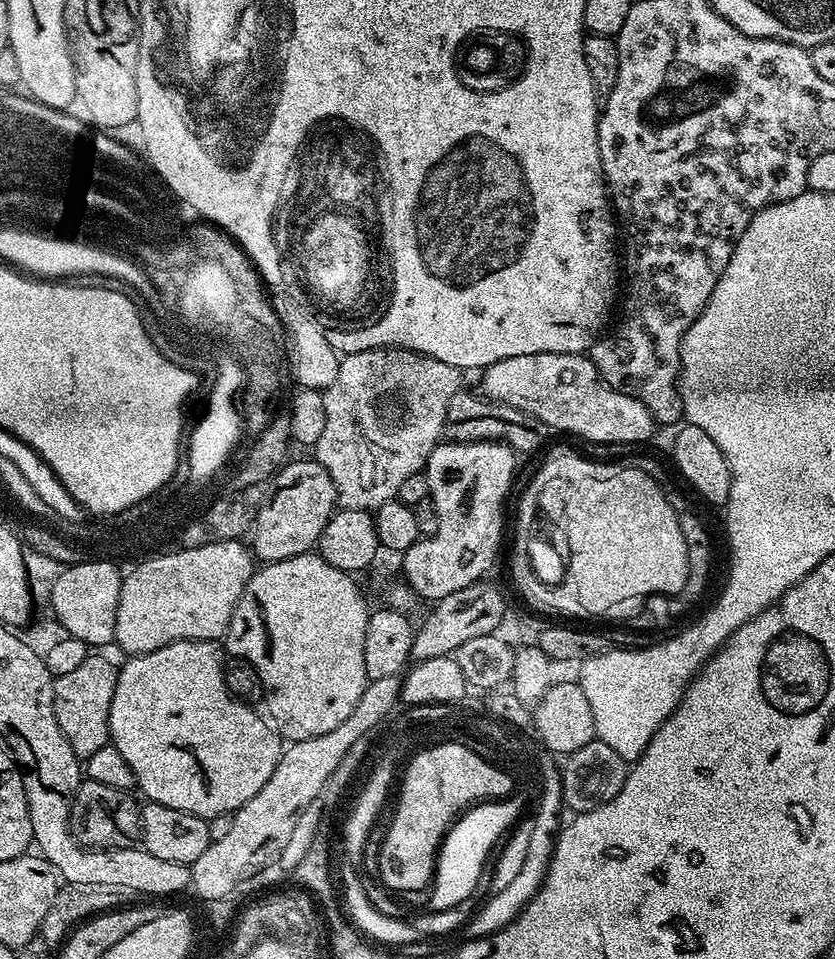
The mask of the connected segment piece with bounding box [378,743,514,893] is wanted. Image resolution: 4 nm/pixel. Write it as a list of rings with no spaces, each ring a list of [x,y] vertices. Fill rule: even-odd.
[[[434,744],[417,751],[407,764],[404,781],[400,784],[400,797],[396,800],[396,813],[384,832],[384,841],[378,846],[378,872],[385,886],[394,888],[397,893],[427,889],[436,840],[440,840],[444,824],[452,820],[452,812],[456,812],[460,804],[472,797],[497,795],[514,788],[511,776],[467,748]]]

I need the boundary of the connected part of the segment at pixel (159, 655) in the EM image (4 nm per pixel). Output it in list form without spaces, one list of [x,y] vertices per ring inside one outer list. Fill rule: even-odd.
[[[179,640],[170,646],[162,646],[153,652],[141,656],[128,656],[125,664],[119,665],[114,686],[114,702],[110,702],[110,742],[126,758],[130,770],[136,775],[136,788],[148,795],[147,799],[155,804],[170,806],[174,810],[186,810],[186,814],[200,816],[203,820],[210,821],[215,816],[227,816],[236,812],[243,804],[250,802],[262,786],[266,786],[266,778],[274,774],[274,766],[278,766],[278,758],[282,751],[282,737],[275,727],[263,715],[259,716],[252,708],[247,708],[240,700],[232,697],[228,684],[224,681],[225,653],[221,645],[215,640]]]

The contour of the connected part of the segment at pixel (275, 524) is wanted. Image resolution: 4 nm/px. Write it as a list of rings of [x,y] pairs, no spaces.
[[[315,458],[291,460],[276,472],[276,489],[272,497],[256,509],[256,518],[250,528],[250,547],[260,562],[285,560],[313,551],[320,543],[326,522],[338,508],[336,487],[328,471]]]

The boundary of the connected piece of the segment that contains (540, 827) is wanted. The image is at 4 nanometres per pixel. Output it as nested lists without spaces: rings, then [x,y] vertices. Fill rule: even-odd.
[[[548,768],[548,788],[552,788],[552,792],[548,792],[548,800],[539,797],[539,809],[534,814],[534,830],[531,831],[530,847],[527,849],[526,862],[523,863],[522,870],[519,871],[519,875],[515,876],[514,882],[506,887],[506,890],[492,892],[484,900],[489,899],[481,906],[480,913],[472,921],[469,922],[468,920],[463,925],[463,935],[465,937],[491,936],[499,928],[505,928],[515,916],[520,915],[520,912],[532,901],[532,896],[543,884],[544,876],[548,873],[548,863],[552,861],[552,852],[556,848],[556,837],[562,827],[562,812],[556,808],[556,782],[560,779],[560,776],[552,776],[552,769]]]

